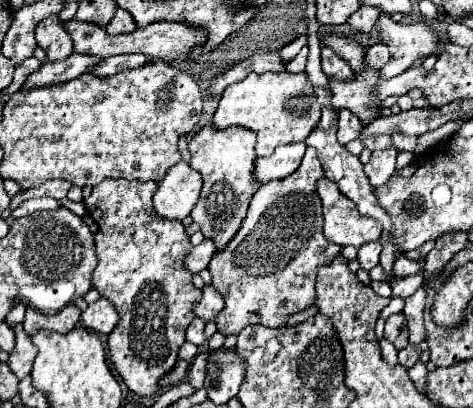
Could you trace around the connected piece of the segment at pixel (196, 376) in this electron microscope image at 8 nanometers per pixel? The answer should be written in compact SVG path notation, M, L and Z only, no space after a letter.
M207 351L197 355L191 365L189 365L189 371L187 371L187 383L193 385L195 389L201 389L203 387L203 379L205 379L205 365L207 365Z

